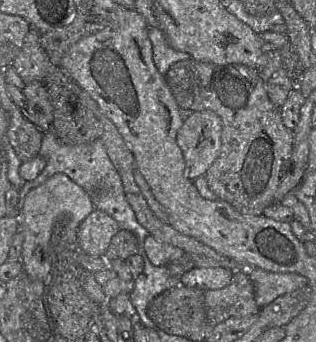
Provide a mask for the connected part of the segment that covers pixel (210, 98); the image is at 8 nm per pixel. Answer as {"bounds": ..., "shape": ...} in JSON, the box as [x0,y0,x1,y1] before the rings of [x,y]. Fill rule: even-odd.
{"bounds":[165,58,293,214],"shape":[[[189,58],[173,64],[165,79],[180,109],[211,110],[222,120],[220,154],[204,175],[211,191],[241,214],[263,214],[265,208],[274,203],[275,193],[291,165],[293,130],[283,124],[281,108],[269,99],[260,70],[241,64],[215,65]]]}

